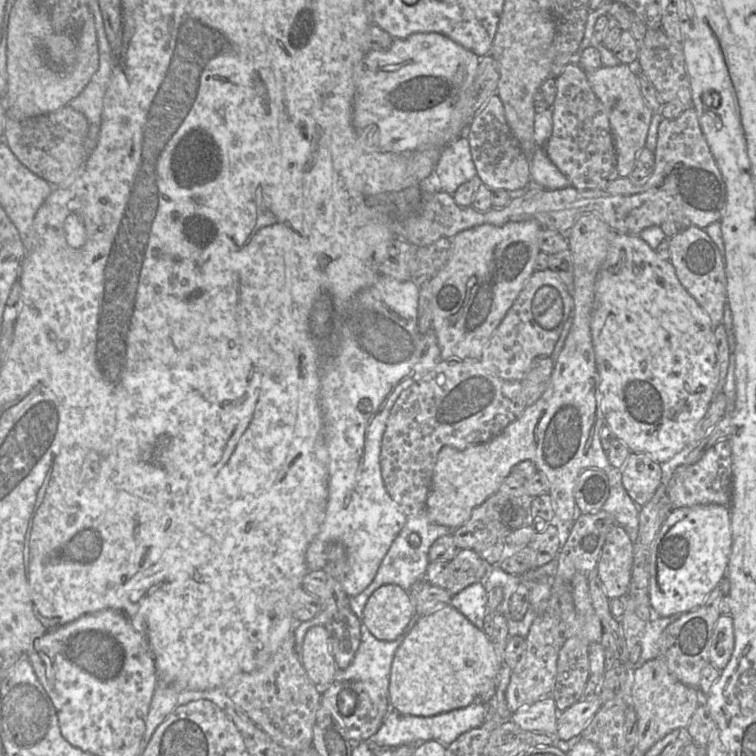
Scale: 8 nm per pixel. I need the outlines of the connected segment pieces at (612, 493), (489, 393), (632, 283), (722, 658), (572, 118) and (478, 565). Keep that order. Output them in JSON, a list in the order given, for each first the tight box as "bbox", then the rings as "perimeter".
[{"bbox":[602,469,639,543],"perimeter":[[[616,469],[615,485],[609,485],[609,496],[602,506],[602,510],[611,514],[617,525],[622,526],[630,540],[634,543],[638,536],[639,510],[630,498],[621,482],[621,469]]]},{"bbox":[381,359,526,517],"perimeter":[[[442,359],[432,370],[404,389],[391,409],[381,445],[381,472],[391,498],[407,517],[425,512],[440,449],[451,446],[464,450],[485,443],[517,420],[526,407],[521,381],[496,377],[477,359]]]},{"bbox":[590,233,717,463],"perimeter":[[[617,233],[609,244],[606,259],[596,278],[590,328],[599,374],[599,389],[602,393],[601,411],[605,419],[605,424],[631,452],[646,453],[658,463],[668,461],[693,441],[693,433],[715,397],[717,344],[714,327],[709,317],[680,284],[670,261],[659,258],[656,251],[642,240],[639,235]]]},{"bbox":[709,615,734,671],"perimeter":[[[720,615],[713,631],[709,660],[719,671],[728,664],[734,650],[734,625],[731,615]]]},{"bbox":[546,63,619,189],"perimeter":[[[569,63],[555,80],[557,94],[550,107],[553,131],[546,143],[546,153],[574,188],[604,189],[619,177],[614,139],[605,107],[592,90],[582,66]]]},{"bbox":[447,549,487,596],"perimeter":[[[472,549],[458,550],[450,563],[452,571],[451,586],[447,590],[451,596],[458,594],[474,583],[483,583],[487,577],[487,564]]]}]

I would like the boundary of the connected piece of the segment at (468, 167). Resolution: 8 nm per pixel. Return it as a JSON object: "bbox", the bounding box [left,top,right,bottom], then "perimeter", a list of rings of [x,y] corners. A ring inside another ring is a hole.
{"bbox":[434,135,477,194],"perimeter":[[[466,135],[442,148],[434,173],[440,180],[441,191],[449,194],[477,175]]]}

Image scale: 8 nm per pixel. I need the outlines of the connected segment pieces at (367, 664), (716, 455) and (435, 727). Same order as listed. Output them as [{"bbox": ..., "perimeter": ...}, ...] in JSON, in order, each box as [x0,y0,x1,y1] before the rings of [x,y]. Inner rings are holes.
[{"bbox":[334,615,421,698],"perimeter":[[[415,615],[403,635],[394,641],[380,641],[362,624],[361,642],[352,663],[345,669],[337,669],[334,681],[358,680],[366,689],[377,689],[382,696],[389,698],[389,683],[395,653],[404,638],[421,616]]]},{"bbox":[663,439,733,510],"perimeter":[[[730,439],[719,440],[697,462],[679,466],[670,479],[666,479],[663,474],[663,485],[672,510],[707,504],[729,506],[730,509],[733,493],[733,453]]]},{"bbox":[369,702,487,746],"perimeter":[[[473,702],[465,708],[454,709],[435,716],[423,717],[405,715],[391,709],[382,726],[369,740],[378,746],[399,746],[404,744],[420,744],[424,741],[435,740],[448,746],[460,735],[480,727],[487,717],[487,703]]]}]

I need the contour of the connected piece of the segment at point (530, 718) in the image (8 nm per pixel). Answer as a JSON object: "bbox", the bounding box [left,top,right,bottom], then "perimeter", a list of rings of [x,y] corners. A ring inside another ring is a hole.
{"bbox":[511,696,558,735],"perimeter":[[[552,696],[538,700],[511,715],[511,721],[521,729],[556,735],[558,710]]]}

